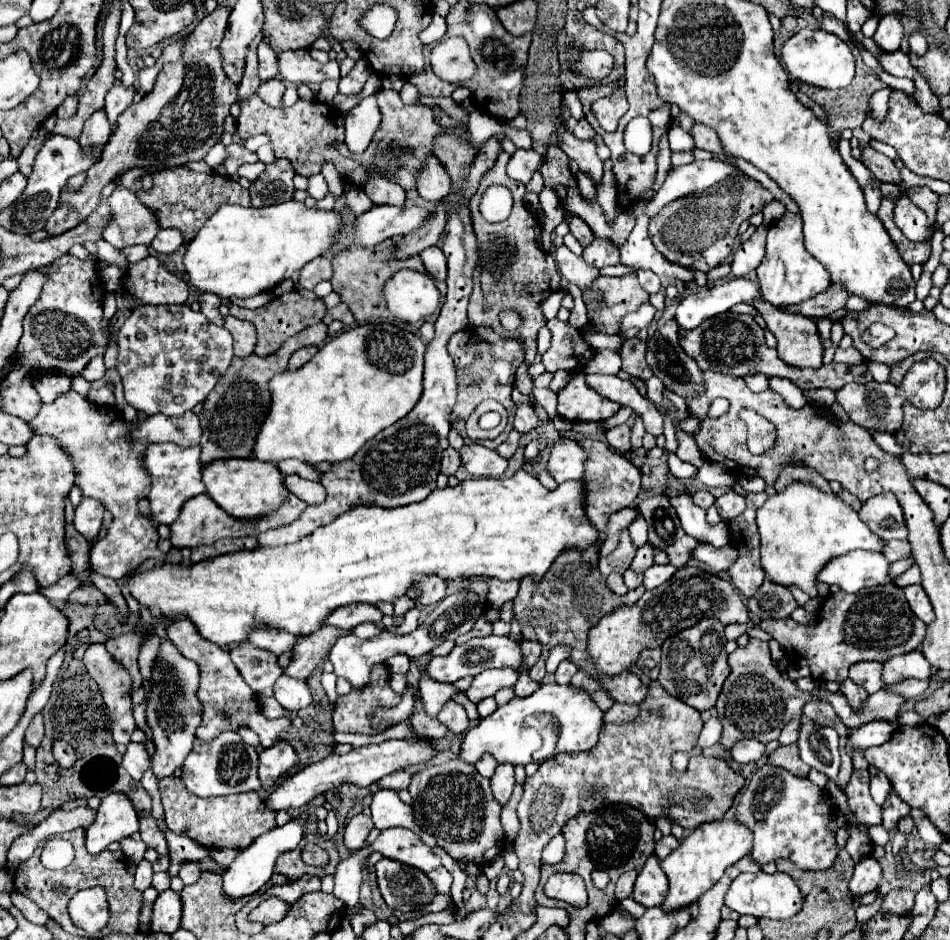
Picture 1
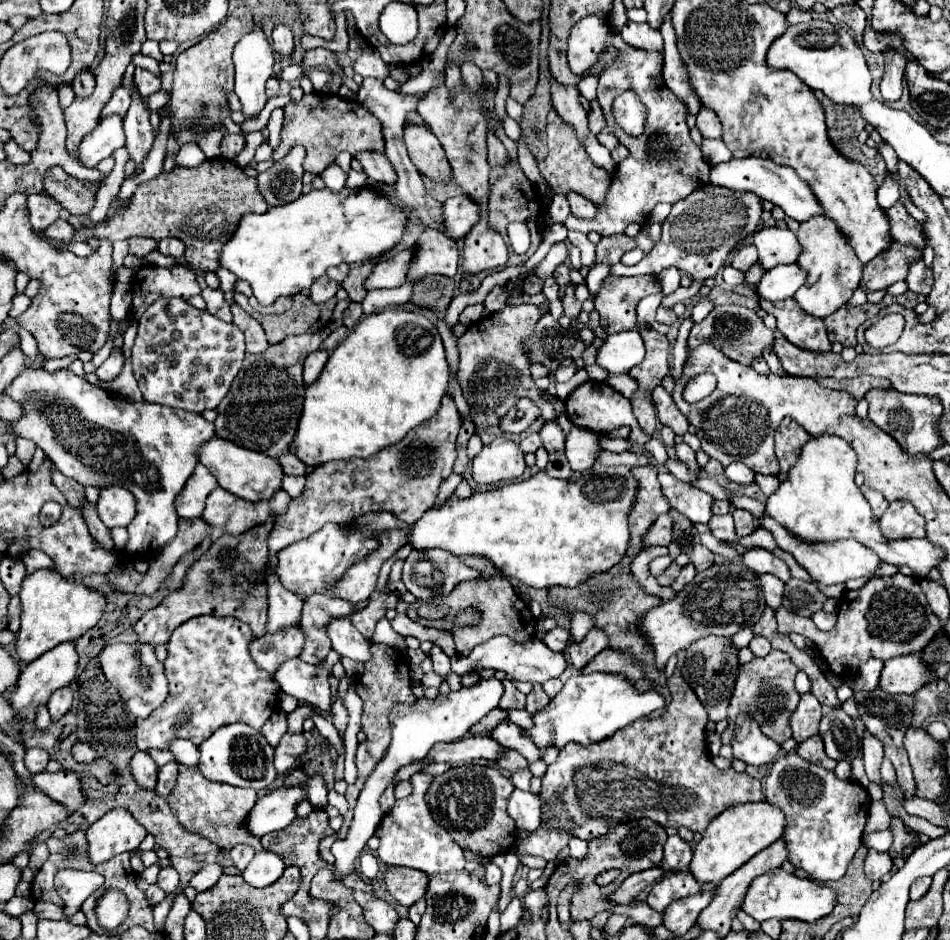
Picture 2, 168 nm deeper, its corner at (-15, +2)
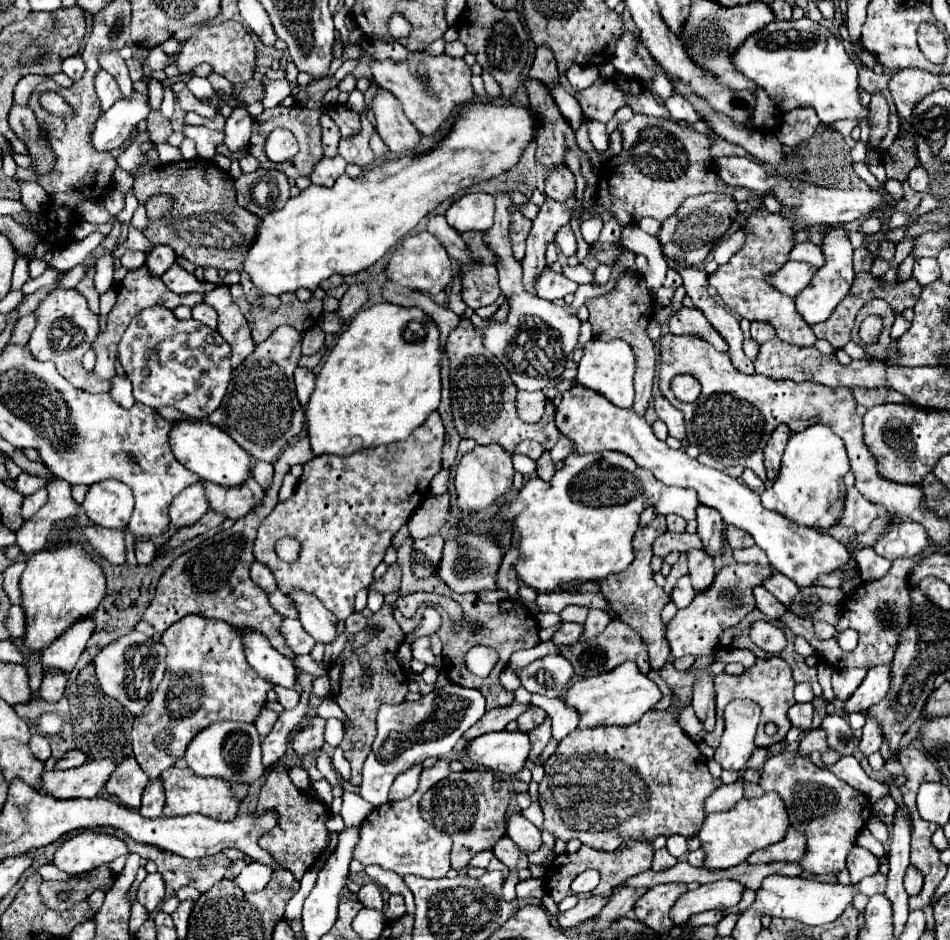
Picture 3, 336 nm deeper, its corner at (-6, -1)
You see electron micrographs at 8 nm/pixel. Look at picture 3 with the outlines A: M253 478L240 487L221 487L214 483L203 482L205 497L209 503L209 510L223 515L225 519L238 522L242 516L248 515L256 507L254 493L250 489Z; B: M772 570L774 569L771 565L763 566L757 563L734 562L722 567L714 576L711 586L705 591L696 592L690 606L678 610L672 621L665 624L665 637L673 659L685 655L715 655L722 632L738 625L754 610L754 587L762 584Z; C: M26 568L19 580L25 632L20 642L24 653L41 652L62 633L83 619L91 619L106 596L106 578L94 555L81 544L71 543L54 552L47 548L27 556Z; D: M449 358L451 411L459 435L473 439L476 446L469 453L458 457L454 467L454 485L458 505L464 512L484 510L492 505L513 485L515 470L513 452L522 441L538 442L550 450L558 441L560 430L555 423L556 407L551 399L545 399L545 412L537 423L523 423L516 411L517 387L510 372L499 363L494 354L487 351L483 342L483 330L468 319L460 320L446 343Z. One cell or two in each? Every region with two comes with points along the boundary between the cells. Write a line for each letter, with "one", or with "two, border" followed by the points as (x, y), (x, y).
A: one
B: one
C: one
D: two, border (477, 444), (496, 443), (512, 454)

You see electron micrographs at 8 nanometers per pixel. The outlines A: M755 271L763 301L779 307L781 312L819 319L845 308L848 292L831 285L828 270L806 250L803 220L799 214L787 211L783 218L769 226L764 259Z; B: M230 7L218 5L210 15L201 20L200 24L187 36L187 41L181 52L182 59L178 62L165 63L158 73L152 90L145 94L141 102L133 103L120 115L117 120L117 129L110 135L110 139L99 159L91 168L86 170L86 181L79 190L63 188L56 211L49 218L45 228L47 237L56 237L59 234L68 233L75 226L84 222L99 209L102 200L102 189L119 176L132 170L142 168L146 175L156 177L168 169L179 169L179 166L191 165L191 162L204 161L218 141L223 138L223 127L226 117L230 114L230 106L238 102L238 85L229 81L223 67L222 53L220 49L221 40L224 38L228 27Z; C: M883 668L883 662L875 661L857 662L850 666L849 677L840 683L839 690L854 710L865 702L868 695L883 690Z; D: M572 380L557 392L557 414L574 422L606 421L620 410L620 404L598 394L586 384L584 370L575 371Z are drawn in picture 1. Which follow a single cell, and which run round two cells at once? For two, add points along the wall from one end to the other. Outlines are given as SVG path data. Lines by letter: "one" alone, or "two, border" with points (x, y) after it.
A: two, border (831, 285), (824, 291), (803, 301), (779, 307)
B: one
C: two, border (848, 677), (859, 685), (869, 694)
D: one

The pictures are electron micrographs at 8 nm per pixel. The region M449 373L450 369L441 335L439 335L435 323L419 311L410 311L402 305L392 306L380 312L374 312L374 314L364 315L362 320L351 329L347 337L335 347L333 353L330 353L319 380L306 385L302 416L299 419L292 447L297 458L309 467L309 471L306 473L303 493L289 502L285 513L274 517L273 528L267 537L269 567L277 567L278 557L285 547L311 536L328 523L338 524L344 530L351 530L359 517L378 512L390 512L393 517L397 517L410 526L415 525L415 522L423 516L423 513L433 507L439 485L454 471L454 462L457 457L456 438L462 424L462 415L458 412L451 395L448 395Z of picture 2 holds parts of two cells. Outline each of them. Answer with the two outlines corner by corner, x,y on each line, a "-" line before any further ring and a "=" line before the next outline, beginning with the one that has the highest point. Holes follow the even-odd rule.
402,305
392,306
380,312
374,312
374,314
364,315
362,320
351,329
347,337
335,347
333,353
330,353
319,380
313,384
306,385
302,416
299,419
296,436
292,442
297,458
309,468
312,468
329,461
367,459
369,456
374,456
377,452
383,451
383,448
397,444
407,436
409,431
414,431
419,425
427,423
429,419
434,418
435,414
437,414
441,405
441,399
445,394
448,394
447,382
449,381
449,373
450,369
441,335
439,335
435,323
427,316
423,316
419,311
410,311
=
445,394
434,418
419,425
414,431
409,431
407,436
397,444
387,446
383,448
383,451
367,459
329,461
309,468
303,493
289,502
285,513
274,517
273,528
267,537
269,567
277,567
278,557
285,547
311,536
328,523
338,524
344,530
351,530
359,517
378,512
390,512
393,517
397,517
403,523
409,526
415,525
423,513
433,507
441,482
454,471
454,462
457,457
456,438
461,424
462,415
458,412
453,398

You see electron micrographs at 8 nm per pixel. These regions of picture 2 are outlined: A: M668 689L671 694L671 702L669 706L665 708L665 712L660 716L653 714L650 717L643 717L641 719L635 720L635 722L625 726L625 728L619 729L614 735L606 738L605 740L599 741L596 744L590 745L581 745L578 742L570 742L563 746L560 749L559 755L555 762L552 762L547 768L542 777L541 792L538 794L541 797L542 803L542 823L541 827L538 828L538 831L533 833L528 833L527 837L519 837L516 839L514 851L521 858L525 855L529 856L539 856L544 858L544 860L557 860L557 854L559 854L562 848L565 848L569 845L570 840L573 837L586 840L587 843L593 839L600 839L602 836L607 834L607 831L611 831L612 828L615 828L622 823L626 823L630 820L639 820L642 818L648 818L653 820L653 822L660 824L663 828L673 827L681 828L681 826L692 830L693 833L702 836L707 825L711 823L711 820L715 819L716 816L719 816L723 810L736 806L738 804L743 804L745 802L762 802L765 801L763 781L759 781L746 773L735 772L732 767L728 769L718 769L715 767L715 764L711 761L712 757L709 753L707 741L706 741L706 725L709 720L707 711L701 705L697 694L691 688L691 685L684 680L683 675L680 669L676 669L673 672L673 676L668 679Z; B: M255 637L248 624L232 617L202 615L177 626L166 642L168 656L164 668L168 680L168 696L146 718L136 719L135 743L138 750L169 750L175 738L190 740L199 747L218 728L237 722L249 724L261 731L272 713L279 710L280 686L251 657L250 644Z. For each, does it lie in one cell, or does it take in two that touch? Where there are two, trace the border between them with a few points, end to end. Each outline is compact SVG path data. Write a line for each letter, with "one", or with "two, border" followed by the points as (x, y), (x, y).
A: one
B: one

